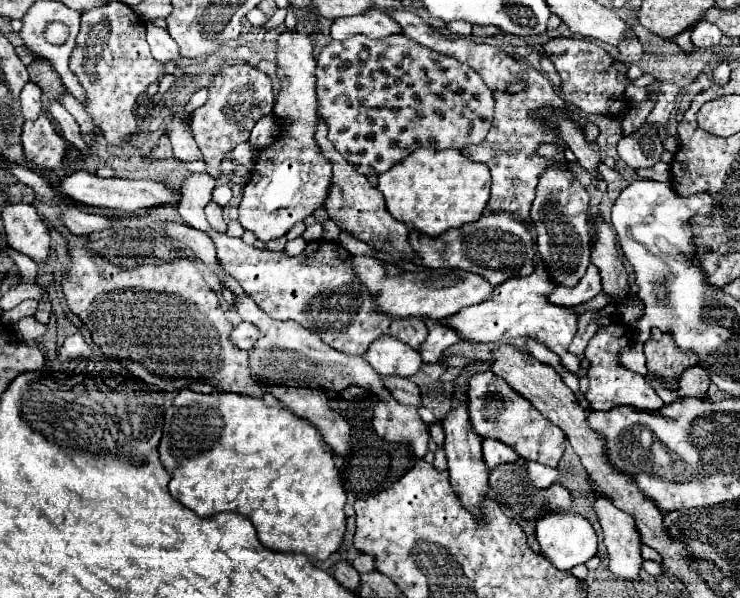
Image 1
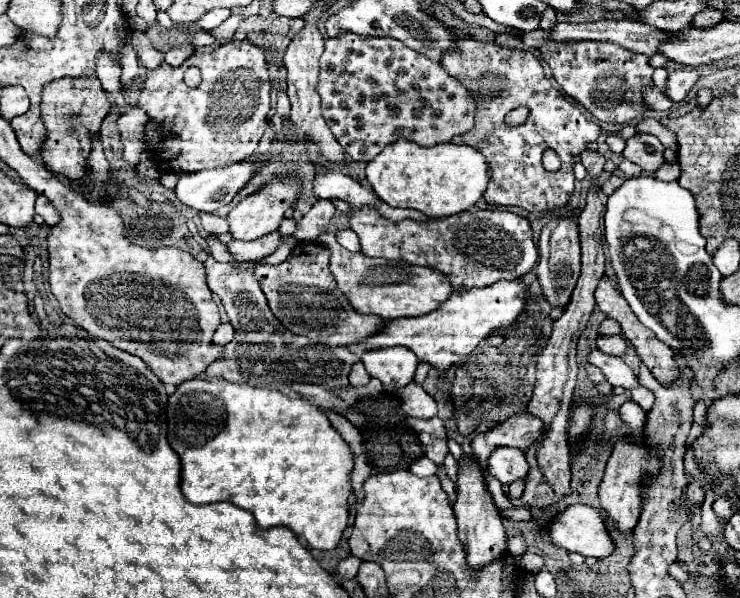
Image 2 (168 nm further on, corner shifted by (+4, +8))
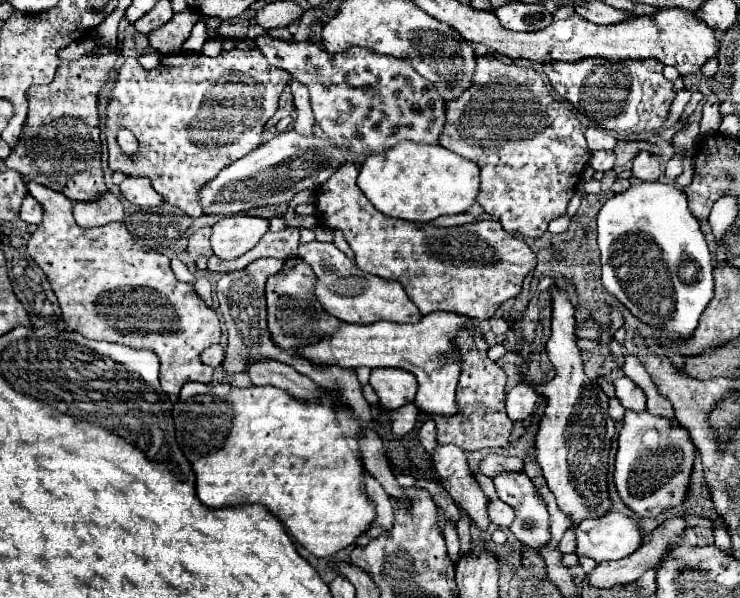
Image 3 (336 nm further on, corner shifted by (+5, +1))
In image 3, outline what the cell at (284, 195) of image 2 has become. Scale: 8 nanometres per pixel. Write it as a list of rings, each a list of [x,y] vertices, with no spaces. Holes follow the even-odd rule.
[[[233,215],[213,225],[211,245],[219,259],[237,259],[253,249],[259,239],[269,231],[269,219],[251,215]]]

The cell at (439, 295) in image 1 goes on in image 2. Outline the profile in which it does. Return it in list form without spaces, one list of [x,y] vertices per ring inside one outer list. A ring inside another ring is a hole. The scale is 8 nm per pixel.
[[[332,232],[320,234],[316,238],[316,244],[324,246],[330,252],[330,272],[336,278],[340,292],[350,300],[350,306],[358,314],[374,314],[384,320],[420,316],[436,310],[436,306],[440,306],[440,302],[444,302],[444,298],[450,298],[452,294],[448,278],[444,278],[436,270],[392,262],[386,258],[368,258],[360,252],[348,252],[336,242]]]

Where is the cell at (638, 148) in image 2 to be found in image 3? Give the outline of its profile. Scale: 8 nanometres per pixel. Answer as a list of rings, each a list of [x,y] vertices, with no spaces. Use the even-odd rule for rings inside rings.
[[[641,151],[633,159],[631,171],[633,171],[633,177],[637,177],[639,181],[657,181],[657,177],[661,175],[661,161],[657,155],[649,151]]]

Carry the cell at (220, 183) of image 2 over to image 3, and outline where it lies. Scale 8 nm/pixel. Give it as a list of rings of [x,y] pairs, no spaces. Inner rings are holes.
[[[293,129],[277,133],[253,153],[227,165],[219,177],[207,181],[207,185],[199,189],[199,203],[207,215],[235,215],[251,207],[289,203],[295,193],[321,187],[345,161],[347,151],[333,145],[329,139],[301,137]]]

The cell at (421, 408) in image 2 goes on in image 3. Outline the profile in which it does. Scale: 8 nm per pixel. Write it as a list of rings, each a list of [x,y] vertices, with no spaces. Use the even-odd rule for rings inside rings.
[[[433,419],[423,421],[421,427],[419,427],[419,431],[417,431],[417,435],[419,435],[419,441],[421,441],[423,449],[425,449],[427,453],[431,453],[433,447],[435,447],[435,443],[437,443],[437,439],[435,439],[435,423],[433,423]]]

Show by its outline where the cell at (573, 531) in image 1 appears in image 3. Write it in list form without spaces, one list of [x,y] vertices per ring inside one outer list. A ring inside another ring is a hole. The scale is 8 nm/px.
[[[607,513],[599,519],[585,519],[575,529],[577,555],[595,561],[615,561],[631,555],[641,545],[639,525],[621,513]]]

